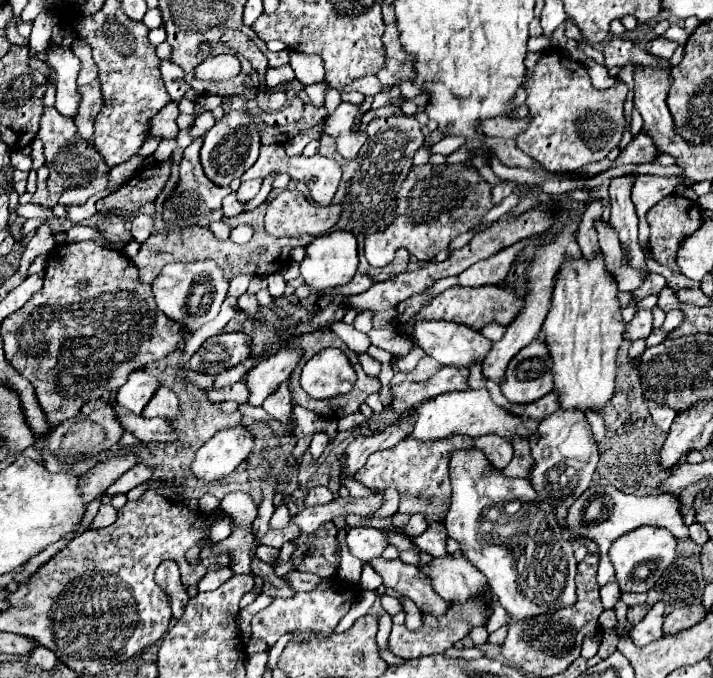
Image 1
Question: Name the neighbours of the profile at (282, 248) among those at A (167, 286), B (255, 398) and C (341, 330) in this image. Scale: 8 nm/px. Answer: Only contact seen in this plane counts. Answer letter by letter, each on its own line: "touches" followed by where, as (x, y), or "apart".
A: touches (193, 261)
B: apart
C: apart

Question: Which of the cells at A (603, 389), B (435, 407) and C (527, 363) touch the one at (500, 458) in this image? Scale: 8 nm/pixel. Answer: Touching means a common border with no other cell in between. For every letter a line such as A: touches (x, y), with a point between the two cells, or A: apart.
A: apart
B: touches (493, 434)
C: apart

